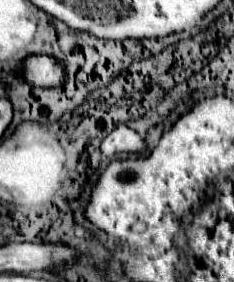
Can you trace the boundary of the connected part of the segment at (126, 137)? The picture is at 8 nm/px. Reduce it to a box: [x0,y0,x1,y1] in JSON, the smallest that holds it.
[100,124,146,160]

